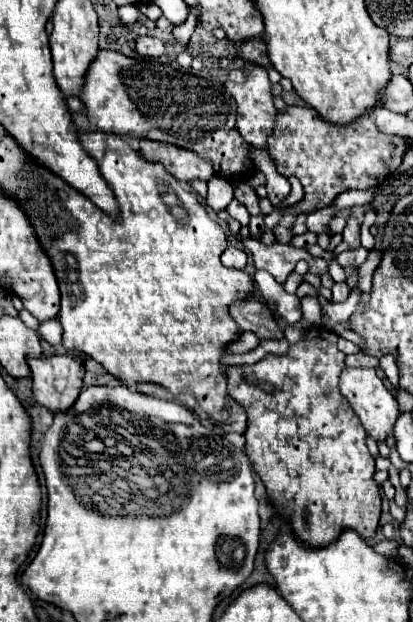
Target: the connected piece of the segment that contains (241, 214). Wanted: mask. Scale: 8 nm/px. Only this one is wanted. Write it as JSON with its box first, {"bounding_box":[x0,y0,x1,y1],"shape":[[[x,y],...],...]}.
{"bounding_box":[228,200,248,224],"shape":[[[234,200],[234,208],[228,208],[228,214],[238,220],[240,224],[248,224],[248,210],[246,206],[242,206],[238,200]]]}

